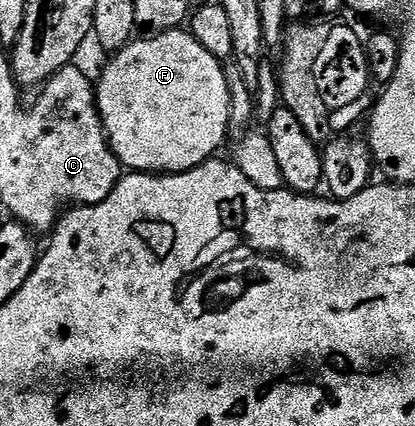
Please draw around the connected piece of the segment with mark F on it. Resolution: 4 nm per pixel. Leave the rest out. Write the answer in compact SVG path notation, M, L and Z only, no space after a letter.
M177 30L175 32L158 32L149 35L148 40L133 39L131 44L120 49L111 57L112 60L104 68L104 73L100 76L100 81L95 81L96 108L100 112L100 120L104 124L104 132L108 136L108 144L112 148L112 153L120 159L121 165L132 172L142 172L145 174L171 174L173 172L188 172L192 168L197 168L199 164L213 159L216 152L228 140L228 119L230 118L230 90L226 82L224 64L210 54L210 50L202 47L202 42L193 38L191 31Z

